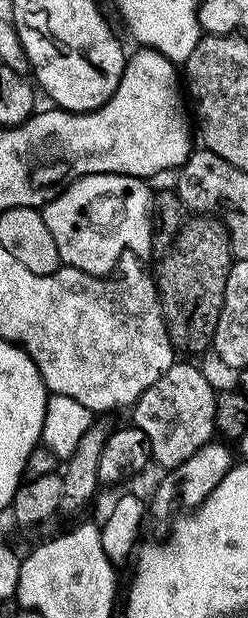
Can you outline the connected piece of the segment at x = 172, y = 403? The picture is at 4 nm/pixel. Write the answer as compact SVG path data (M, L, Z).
M175 361L165 373L151 385L137 403L133 404L133 426L148 437L150 457L162 469L169 469L188 461L196 449L211 442L214 435L215 397L217 395L212 381L204 376L193 362Z

